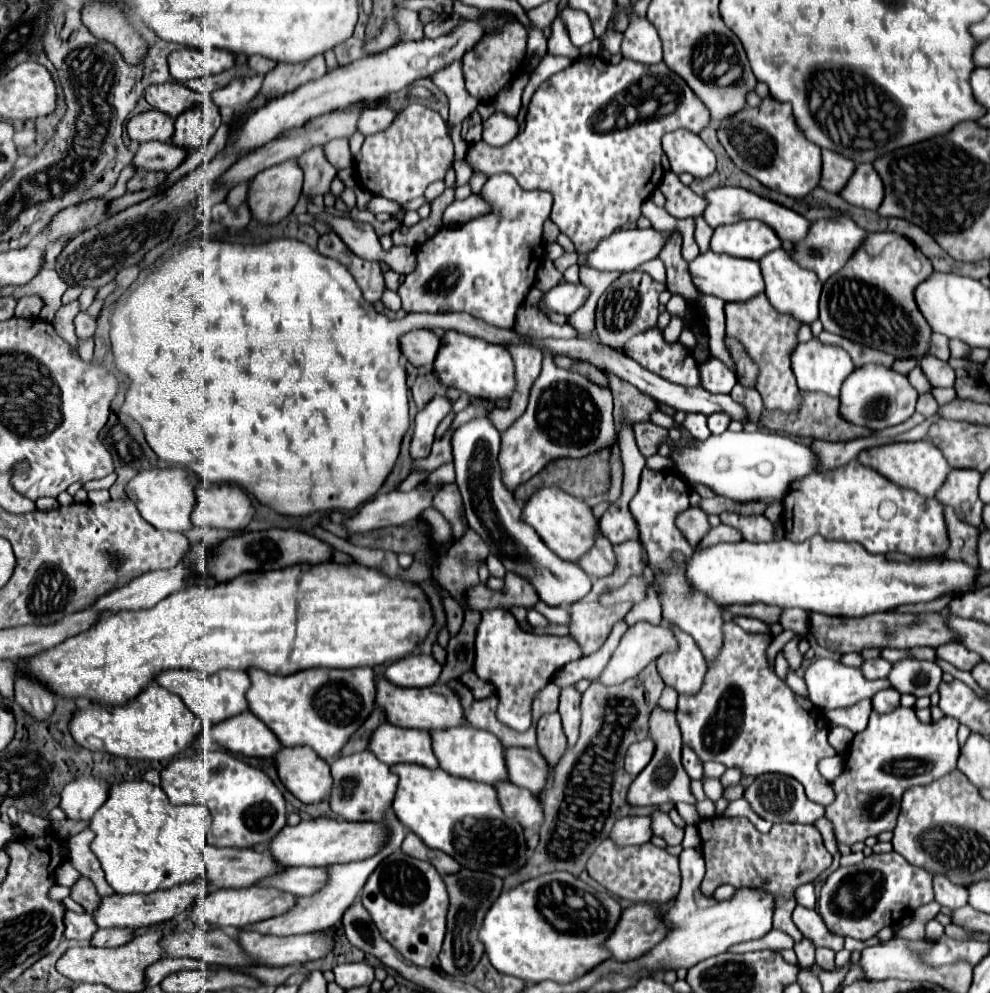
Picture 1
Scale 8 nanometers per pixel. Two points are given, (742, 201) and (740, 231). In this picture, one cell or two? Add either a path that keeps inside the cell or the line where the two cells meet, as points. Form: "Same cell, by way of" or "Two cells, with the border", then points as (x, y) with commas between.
Two cells, with the border (714, 229), (725, 224), (755, 219), (770, 226), (782, 242)

